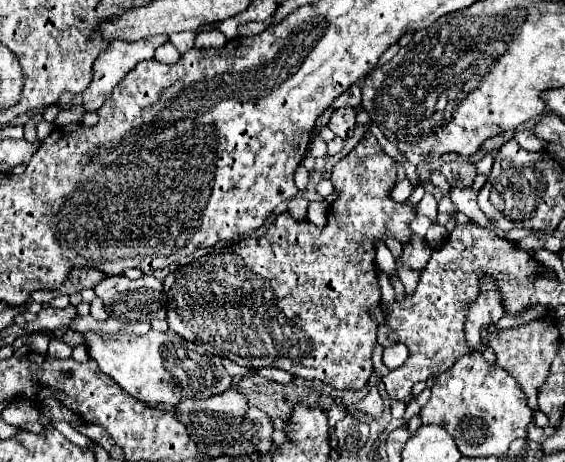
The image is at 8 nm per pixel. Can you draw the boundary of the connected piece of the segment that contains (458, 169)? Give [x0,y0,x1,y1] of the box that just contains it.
[441,161,477,187]

